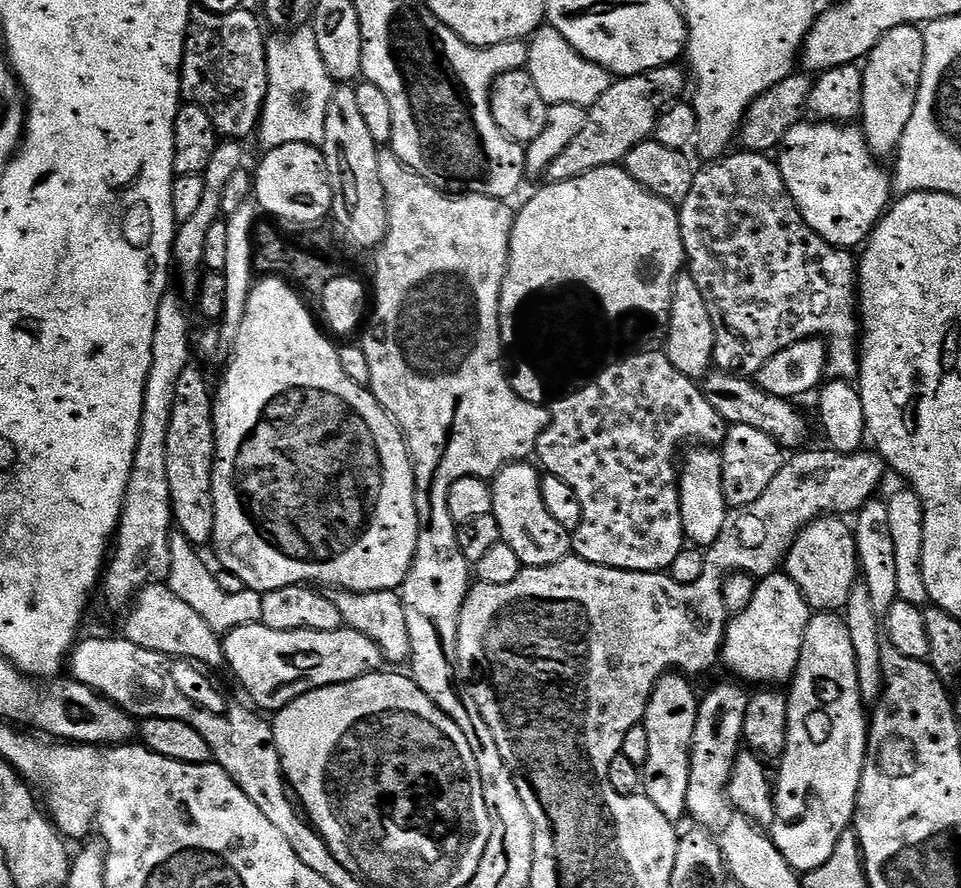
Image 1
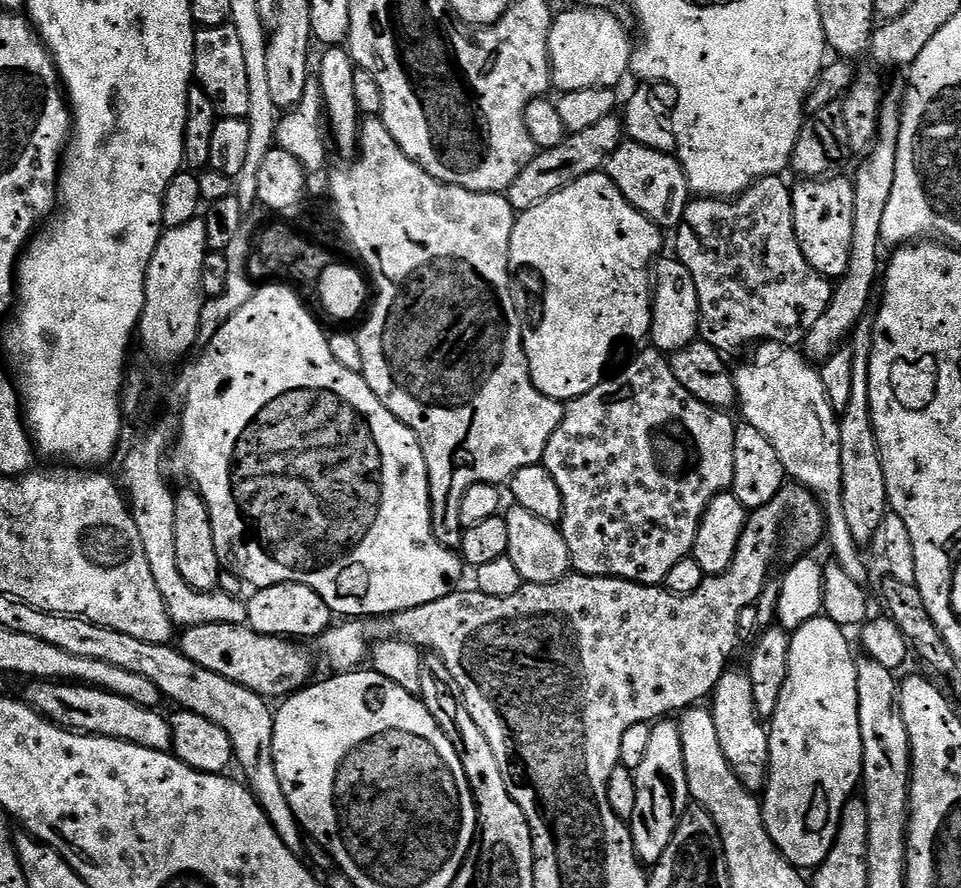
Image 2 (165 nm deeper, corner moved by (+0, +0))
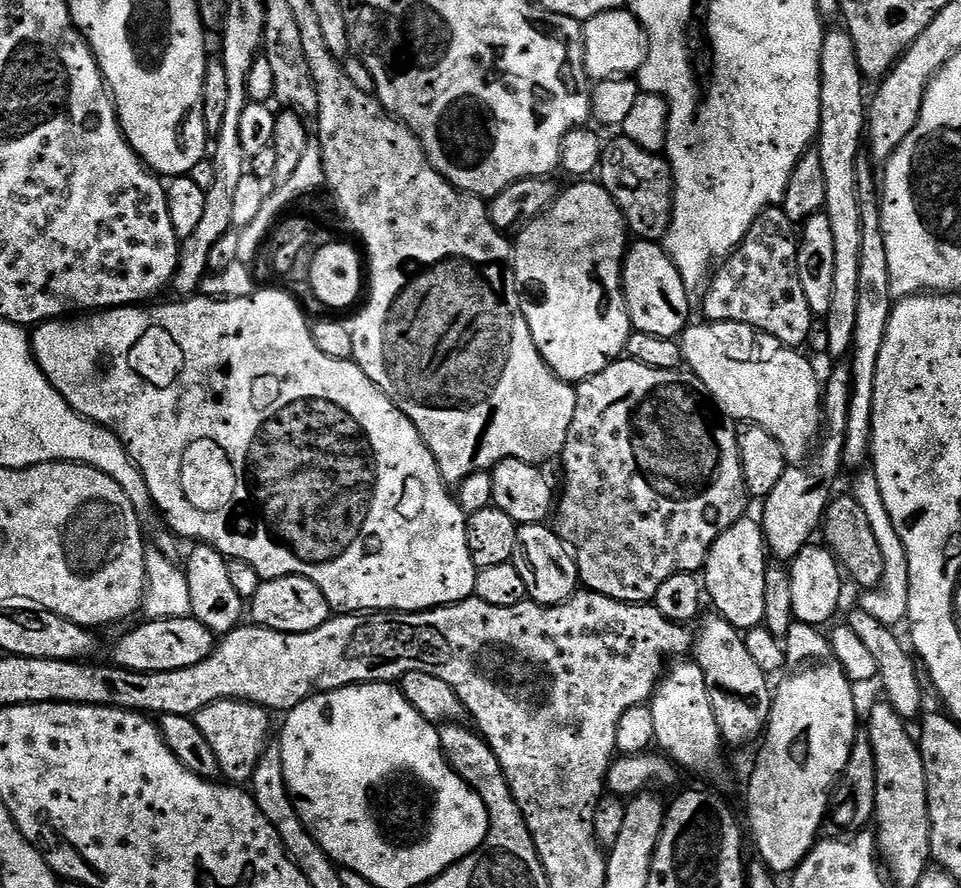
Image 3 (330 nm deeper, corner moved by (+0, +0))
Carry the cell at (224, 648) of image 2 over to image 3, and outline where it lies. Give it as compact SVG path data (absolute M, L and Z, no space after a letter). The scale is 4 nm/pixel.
M191 616L166 618L165 620L145 619L143 623L138 625L133 632L126 633L113 646L111 663L115 667L135 672L186 670L186 666L194 666L212 653L213 632L206 626L202 626L202 622L193 620Z

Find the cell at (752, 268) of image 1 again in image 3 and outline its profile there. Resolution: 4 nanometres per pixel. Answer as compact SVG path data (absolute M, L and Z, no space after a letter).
M770 207L757 218L739 248L715 269L704 294L705 321L745 324L750 328L757 328L759 332L776 336L778 342L794 349L799 349L800 344L807 342L814 317L810 302L806 302L806 290L802 290L798 276L798 228L784 213L783 207Z

